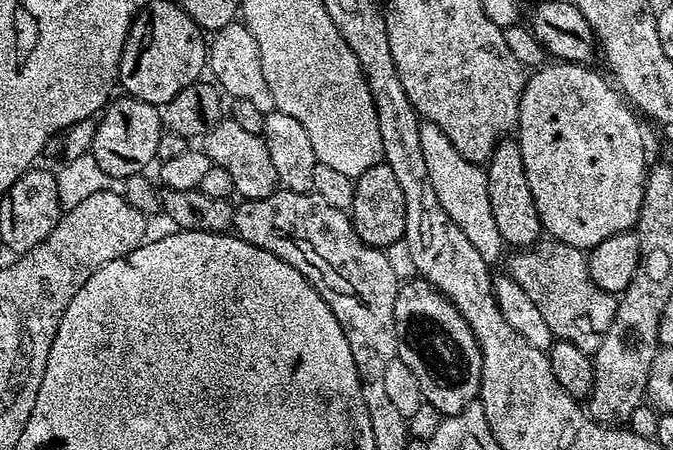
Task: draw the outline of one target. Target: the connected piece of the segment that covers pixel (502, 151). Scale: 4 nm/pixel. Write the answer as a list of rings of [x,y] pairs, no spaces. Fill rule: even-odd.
[[[519,139],[501,140],[488,160],[486,171],[490,210],[494,210],[494,222],[502,234],[505,245],[516,250],[531,248],[537,240],[541,239],[542,229],[538,210],[534,206],[534,194],[530,194],[530,182],[526,182],[526,162],[522,162]]]

